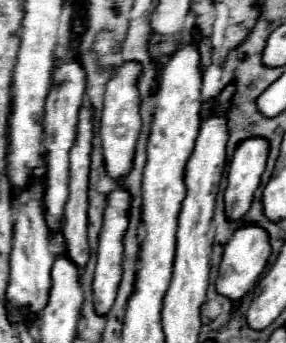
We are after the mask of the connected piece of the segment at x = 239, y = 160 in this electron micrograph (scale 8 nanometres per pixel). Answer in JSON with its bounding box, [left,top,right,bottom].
[223,138,269,222]

